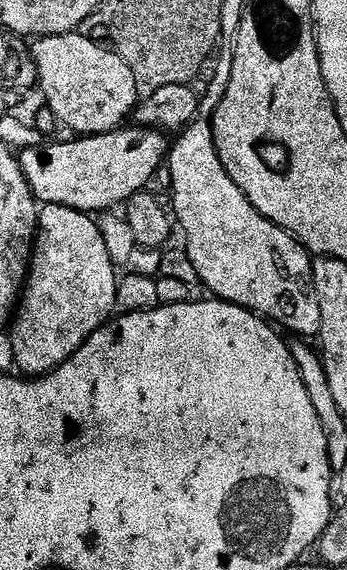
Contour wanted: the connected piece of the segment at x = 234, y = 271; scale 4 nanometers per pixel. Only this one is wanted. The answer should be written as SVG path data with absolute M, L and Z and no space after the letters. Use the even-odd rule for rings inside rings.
M196 121L186 128L178 136L179 139L174 140L173 146L169 151L169 168L171 167L171 187L175 190L175 207L173 206L173 215L179 223L183 226L183 231L187 234L187 243L185 243L185 250L192 261L193 267L198 275L198 282L207 286L212 296L223 300L224 303L232 303L238 307L243 307L247 311L253 311L256 315L262 315L264 319L270 321L272 324L278 325L284 332L292 331L290 334L295 337L315 337L318 336L321 329L321 305L317 297L317 289L313 281L313 259L306 247L295 238L294 235L284 231L282 227L272 223L267 219L256 207L250 203L245 197L245 193L233 181L233 177L229 177L229 173L225 169L225 165L219 159L219 150L215 147L215 134L211 131L210 122Z

